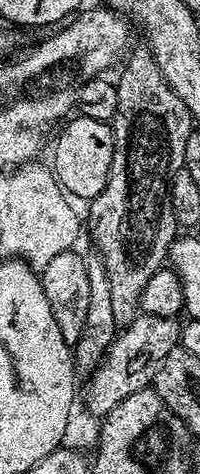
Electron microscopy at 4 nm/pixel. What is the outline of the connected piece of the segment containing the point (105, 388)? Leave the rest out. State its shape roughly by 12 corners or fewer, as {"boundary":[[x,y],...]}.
{"boundary":[[139,315],[89,374],[98,419],[153,382],[179,348],[173,317]]}

